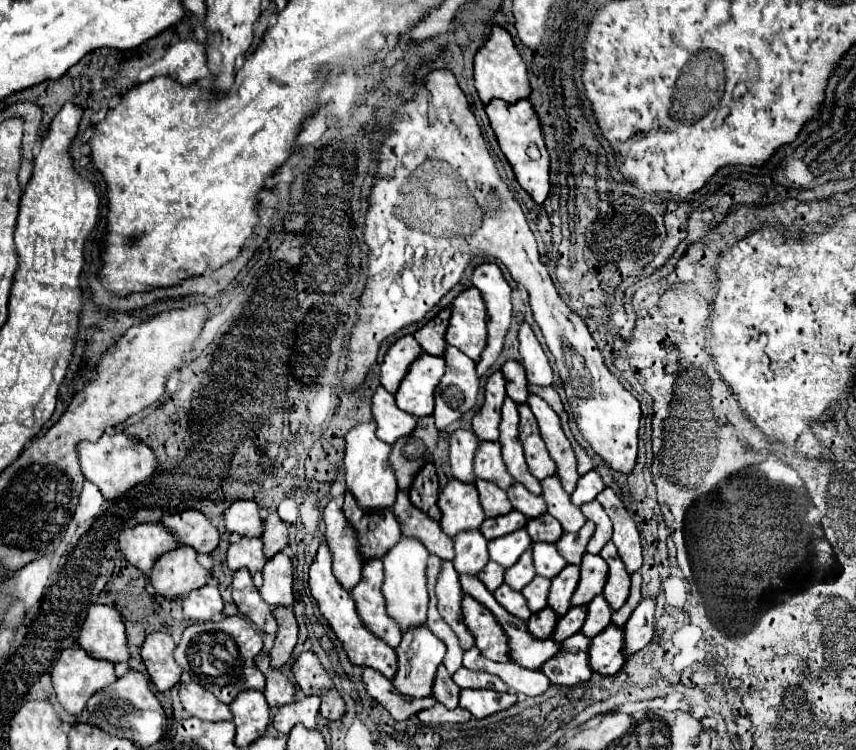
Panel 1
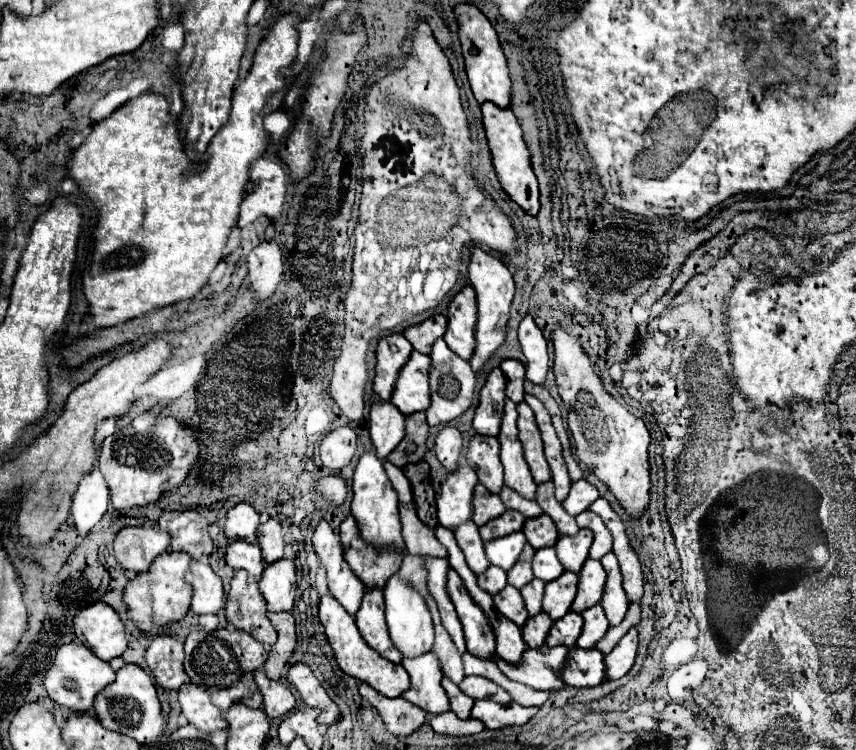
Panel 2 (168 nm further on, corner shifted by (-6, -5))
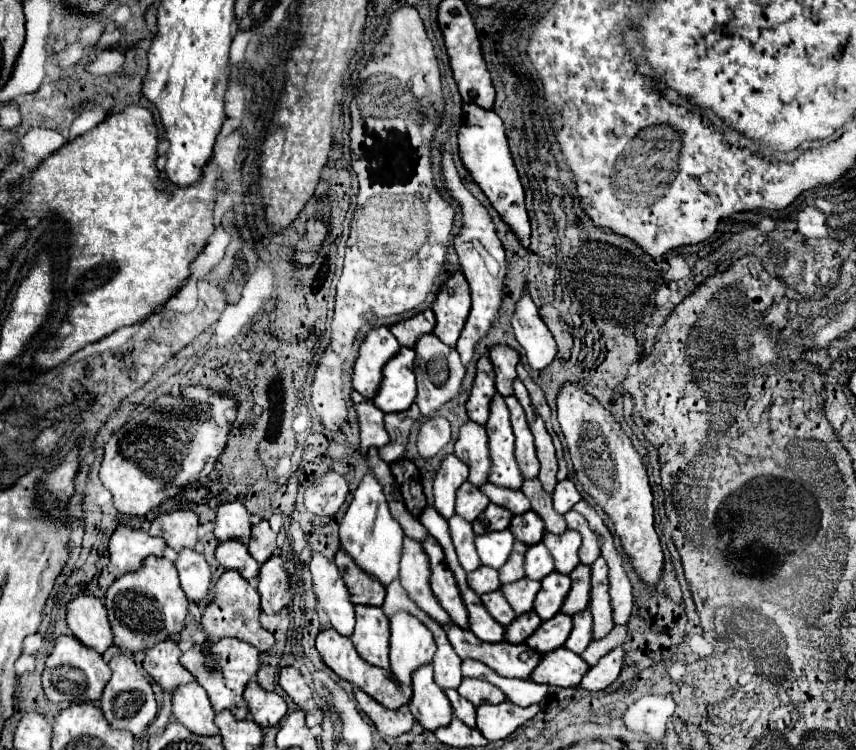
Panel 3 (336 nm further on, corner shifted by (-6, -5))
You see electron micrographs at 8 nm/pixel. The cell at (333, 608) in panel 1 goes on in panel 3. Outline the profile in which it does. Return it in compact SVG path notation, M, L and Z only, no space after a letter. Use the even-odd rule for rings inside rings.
M327 626L325 630L321 630L321 632L317 634L317 650L319 650L319 654L321 654L321 660L323 660L339 678L343 678L343 680L347 680L347 682L359 686L363 692L367 692L369 696L373 696L373 698L375 698L379 704L383 704L385 708L399 708L399 706L403 706L403 704L407 704L407 702L411 700L411 694L413 694L411 686L399 684L399 682L393 678L391 670L383 670L383 668L371 666L369 662L365 662L365 660L357 654L357 650L355 650L351 638L349 638L349 636L339 636L337 632L333 632L331 626Z

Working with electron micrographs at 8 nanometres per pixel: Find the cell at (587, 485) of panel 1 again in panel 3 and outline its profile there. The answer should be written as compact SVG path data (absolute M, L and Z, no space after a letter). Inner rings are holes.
M563 480L555 486L553 506L559 514L565 514L567 510L571 510L579 500L581 500L581 492L575 488L575 484L571 480Z

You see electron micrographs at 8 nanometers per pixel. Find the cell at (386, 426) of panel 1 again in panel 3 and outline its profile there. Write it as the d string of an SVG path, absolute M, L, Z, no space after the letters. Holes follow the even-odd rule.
M359 392L351 394L357 416L359 416L359 428L361 428L361 454L365 456L371 446L383 448L383 444L389 442L385 424L383 424L383 412L375 408L375 404L369 398L363 398Z

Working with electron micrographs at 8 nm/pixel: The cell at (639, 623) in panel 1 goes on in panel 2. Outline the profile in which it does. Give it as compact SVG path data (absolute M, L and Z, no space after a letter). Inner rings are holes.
M631 628L621 638L621 642L609 654L605 654L605 660L603 660L605 662L605 680L617 680L631 670L635 654L637 654L637 642L639 642L637 628Z

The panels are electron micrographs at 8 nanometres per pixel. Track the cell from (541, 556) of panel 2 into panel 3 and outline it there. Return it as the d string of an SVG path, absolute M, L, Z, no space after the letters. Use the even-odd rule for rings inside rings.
M539 542L529 546L525 554L525 576L531 580L543 580L547 574L555 570L555 564L551 560L551 552Z

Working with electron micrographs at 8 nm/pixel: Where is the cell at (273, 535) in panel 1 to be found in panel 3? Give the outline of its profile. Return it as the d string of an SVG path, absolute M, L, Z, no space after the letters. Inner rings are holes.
M261 520L257 526L253 526L249 552L259 564L263 564L275 554L275 548L277 548L277 534L269 528L267 520Z

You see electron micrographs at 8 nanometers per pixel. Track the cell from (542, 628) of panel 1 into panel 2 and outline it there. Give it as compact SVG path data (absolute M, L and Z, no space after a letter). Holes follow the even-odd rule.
M539 612L537 616L531 616L527 620L527 624L521 628L521 634L523 634L523 642L531 648L539 648L545 644L545 638L547 638L547 632L551 628L551 618L545 614L545 612Z

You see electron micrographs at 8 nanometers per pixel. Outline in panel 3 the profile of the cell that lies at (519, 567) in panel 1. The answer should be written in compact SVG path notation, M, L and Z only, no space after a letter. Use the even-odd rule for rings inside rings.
M515 542L509 560L499 570L501 584L511 584L511 582L517 582L517 580L521 580L525 576L525 572L523 572L523 556L525 556L525 552L527 552L527 544Z

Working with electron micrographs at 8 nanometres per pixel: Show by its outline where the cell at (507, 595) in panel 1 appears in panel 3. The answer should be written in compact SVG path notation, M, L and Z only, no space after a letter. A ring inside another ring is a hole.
M495 590L495 592L489 592L489 594L483 594L481 600L483 600L485 608L489 610L489 614L491 614L495 620L499 620L499 624L509 626L511 620L517 618L515 610L507 604L507 600L505 600L505 596L503 596L501 590Z

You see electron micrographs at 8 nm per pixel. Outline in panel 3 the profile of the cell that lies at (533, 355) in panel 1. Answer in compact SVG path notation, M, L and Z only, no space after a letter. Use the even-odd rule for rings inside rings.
M529 294L521 296L521 300L517 302L511 324L517 342L527 352L529 366L533 370L543 370L545 366L549 366L557 354L557 346L549 328L539 318L539 312Z

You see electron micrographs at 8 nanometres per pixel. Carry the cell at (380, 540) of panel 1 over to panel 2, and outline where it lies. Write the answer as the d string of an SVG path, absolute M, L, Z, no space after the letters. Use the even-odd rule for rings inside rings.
M353 516L345 518L345 522L339 528L339 536L341 536L345 562L351 566L355 576L363 582L363 586L367 590L385 588L387 580L399 570L403 554L395 550L377 552L371 546L363 544Z

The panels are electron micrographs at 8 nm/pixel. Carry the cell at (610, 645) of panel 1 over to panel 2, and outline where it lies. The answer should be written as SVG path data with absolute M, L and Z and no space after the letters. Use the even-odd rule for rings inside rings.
M571 648L567 654L567 664L559 674L561 682L577 688L591 688L605 680L603 654L599 650L589 648Z

